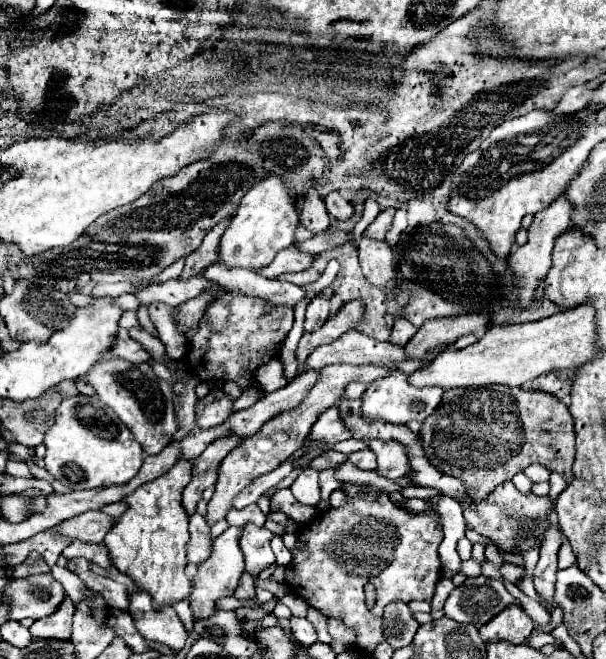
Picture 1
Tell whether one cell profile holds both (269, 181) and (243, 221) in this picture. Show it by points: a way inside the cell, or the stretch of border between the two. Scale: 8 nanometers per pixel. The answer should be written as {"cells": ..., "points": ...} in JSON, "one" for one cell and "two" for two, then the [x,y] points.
{"cells":"one","points":[[249,223]]}

